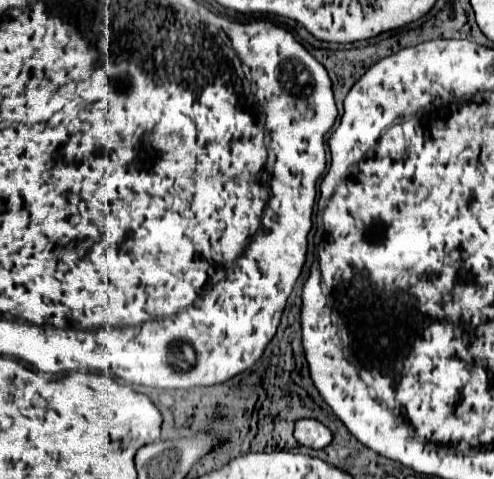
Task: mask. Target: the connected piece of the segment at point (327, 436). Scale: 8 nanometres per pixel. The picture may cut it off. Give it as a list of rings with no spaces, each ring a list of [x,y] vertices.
[[[299,419],[295,423],[295,439],[303,447],[323,449],[333,441],[333,433],[329,427],[325,427],[317,419]]]

